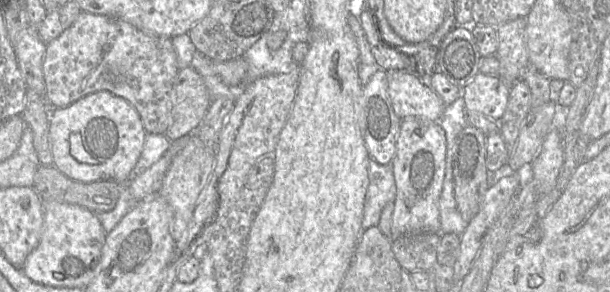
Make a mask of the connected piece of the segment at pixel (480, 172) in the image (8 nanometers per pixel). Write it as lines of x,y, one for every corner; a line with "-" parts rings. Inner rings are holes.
468,125
456,138
454,193
458,210
467,223
477,214
482,194
490,188
486,182
486,136
479,129

